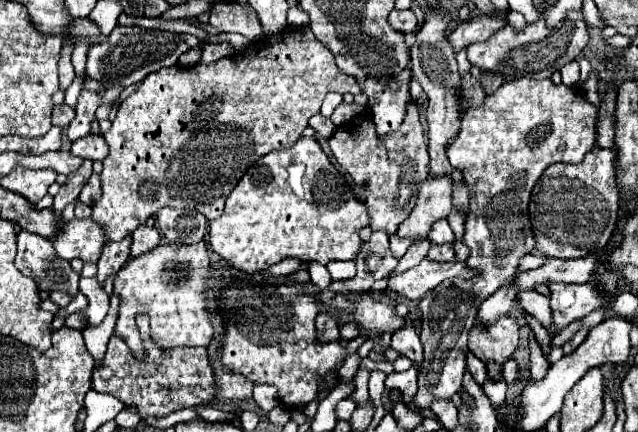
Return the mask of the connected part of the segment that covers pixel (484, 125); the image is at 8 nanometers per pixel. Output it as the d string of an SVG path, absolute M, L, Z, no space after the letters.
M515 78L511 82L503 82L489 98L485 98L483 106L469 108L465 112L457 140L447 148L447 156L451 166L463 174L465 186L469 190L469 214L465 218L463 242L471 250L467 264L479 270L479 276L469 282L461 282L461 280L443 282L419 302L419 310L423 314L421 342L425 348L425 360L423 360L423 370L419 374L419 390L415 396L417 406L427 408L435 398L451 400L451 396L461 390L461 380L465 374L465 362L469 352L467 334L469 328L475 324L479 304L483 302L483 298L499 290L503 282L505 284L511 282L517 276L519 260L535 248L535 238L533 232L529 230L529 220L525 210L529 204L531 190L547 166L561 160L569 160L569 164L577 164L585 158L587 152L593 150L595 118L597 118L597 108L583 96L579 88L567 88L565 84L555 86L551 80L531 80L531 78Z

